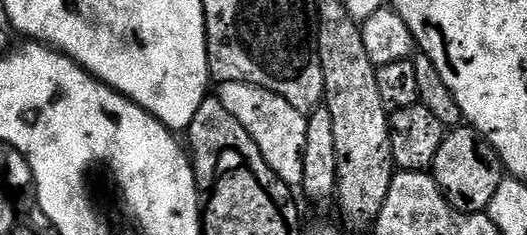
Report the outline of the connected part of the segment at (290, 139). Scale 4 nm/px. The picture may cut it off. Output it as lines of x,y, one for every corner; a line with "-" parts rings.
239,81
222,83
219,90
221,90
222,107
220,110
230,120
239,121
239,125
243,125
247,133
251,133
260,162
268,165
288,187
300,188
303,181
304,149
307,145
309,123
306,112
295,109
275,92
250,83

